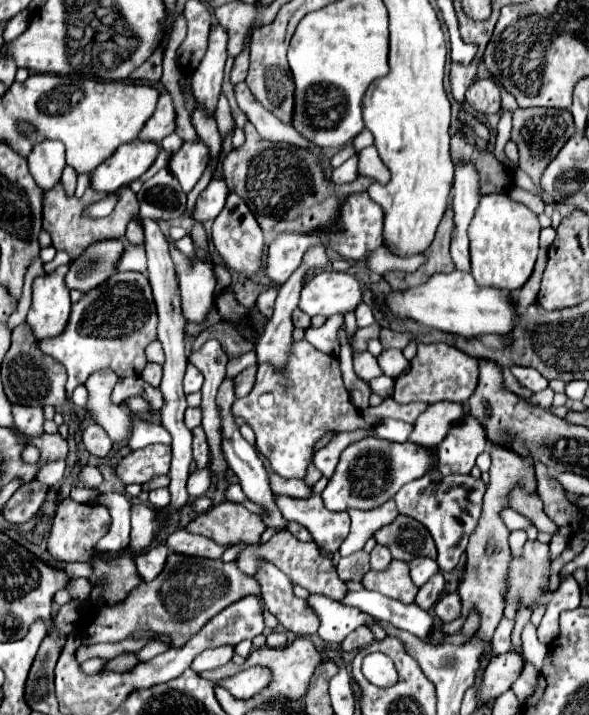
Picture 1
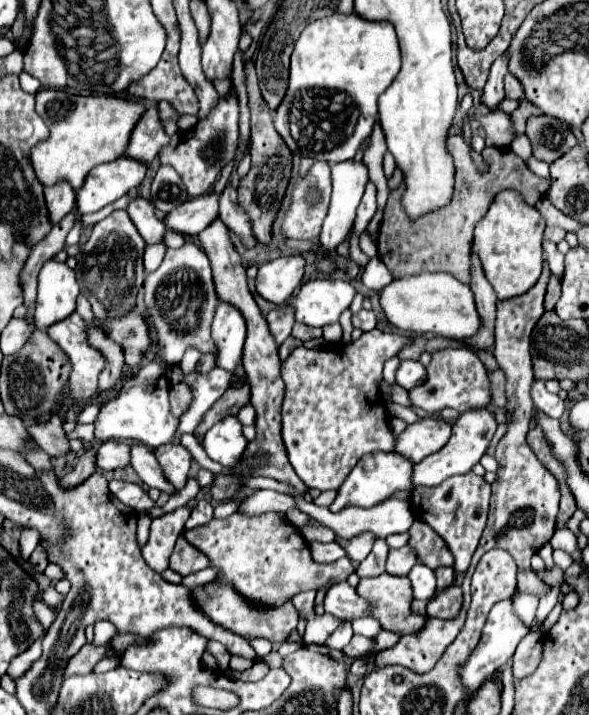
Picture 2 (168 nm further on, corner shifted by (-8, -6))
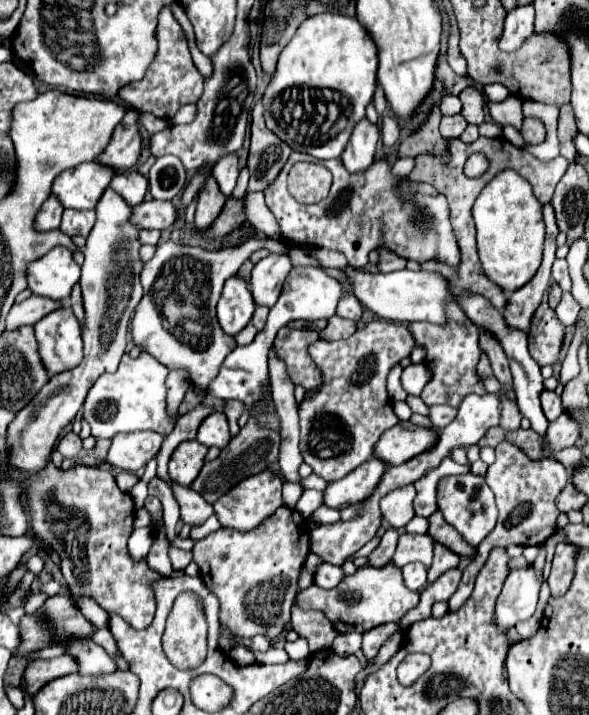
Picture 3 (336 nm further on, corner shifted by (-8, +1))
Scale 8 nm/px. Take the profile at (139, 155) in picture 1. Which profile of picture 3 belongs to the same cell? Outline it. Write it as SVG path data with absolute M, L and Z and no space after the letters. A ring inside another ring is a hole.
M84 162L72 170L64 170L52 184L52 194L64 208L92 210L100 194L110 186L116 172L100 162Z

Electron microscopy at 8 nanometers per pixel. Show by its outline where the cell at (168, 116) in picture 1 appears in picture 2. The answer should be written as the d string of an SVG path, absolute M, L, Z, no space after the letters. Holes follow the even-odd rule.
M148 101L148 111L140 119L140 125L132 131L132 141L128 145L128 157L136 157L138 161L150 163L168 143L170 137L164 131L156 101Z

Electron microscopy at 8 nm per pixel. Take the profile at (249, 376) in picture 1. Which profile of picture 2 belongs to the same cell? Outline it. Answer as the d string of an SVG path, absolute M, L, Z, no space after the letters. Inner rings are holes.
M244 383L242 387L238 387L238 389L228 389L222 397L220 397L220 401L216 401L216 405L212 405L212 409L204 415L204 421L200 423L200 429L196 429L196 437L204 437L204 433L212 427L212 425L216 425L220 419L224 419L226 415L236 415L238 413L238 409L242 409L244 405L248 405L250 403L250 385L248 383Z

